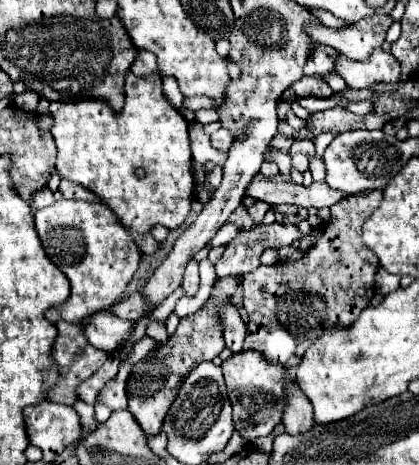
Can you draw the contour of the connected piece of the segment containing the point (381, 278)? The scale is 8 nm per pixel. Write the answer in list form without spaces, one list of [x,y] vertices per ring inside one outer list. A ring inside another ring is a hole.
[[[378,267],[378,271],[376,271],[376,291],[380,295],[388,295],[390,291],[394,291],[398,287],[400,287],[400,277],[390,275],[386,269]]]

